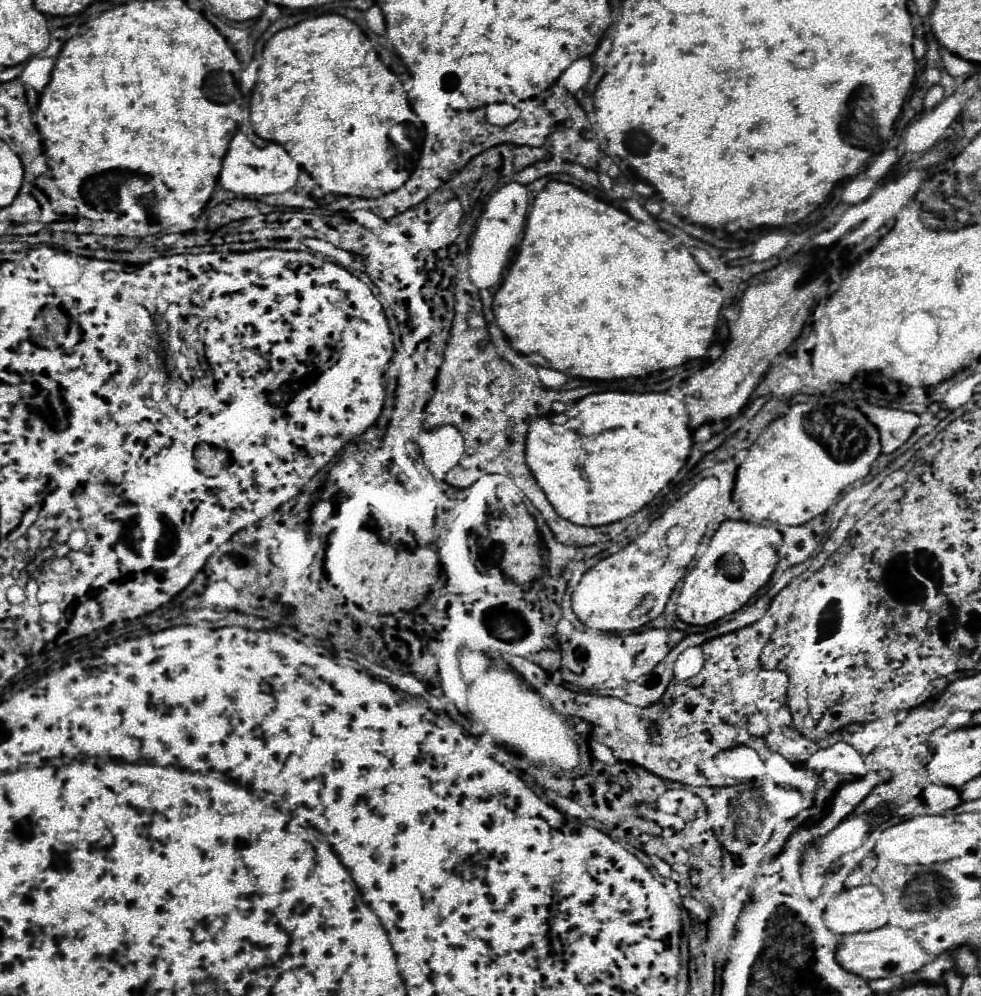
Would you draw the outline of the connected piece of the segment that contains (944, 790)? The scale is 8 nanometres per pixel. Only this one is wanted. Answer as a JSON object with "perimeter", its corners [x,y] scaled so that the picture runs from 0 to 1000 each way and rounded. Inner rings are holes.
{"perimeter":[[[946,787],[942,791],[942,801],[946,809],[958,811],[958,813],[970,813],[981,805],[979,793],[970,789],[962,789],[962,787]]]}

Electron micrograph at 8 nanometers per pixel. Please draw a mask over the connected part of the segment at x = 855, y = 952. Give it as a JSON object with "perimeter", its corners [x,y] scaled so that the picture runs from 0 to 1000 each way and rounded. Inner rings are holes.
{"perimeter":[[[899,930],[889,936],[873,936],[860,940],[856,946],[854,962],[864,976],[871,976],[881,984],[893,984],[893,982],[924,980],[936,976],[944,968],[946,956],[926,934],[919,934],[915,930]]]}

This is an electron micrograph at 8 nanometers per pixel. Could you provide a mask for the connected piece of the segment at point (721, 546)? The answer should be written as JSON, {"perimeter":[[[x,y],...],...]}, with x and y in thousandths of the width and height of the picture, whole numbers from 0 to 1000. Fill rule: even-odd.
{"perimeter":[[[740,522],[726,538],[720,554],[714,558],[707,572],[697,580],[691,600],[689,616],[699,627],[720,629],[736,618],[754,612],[785,580],[793,566],[793,546],[797,544],[795,534],[783,526]]]}

